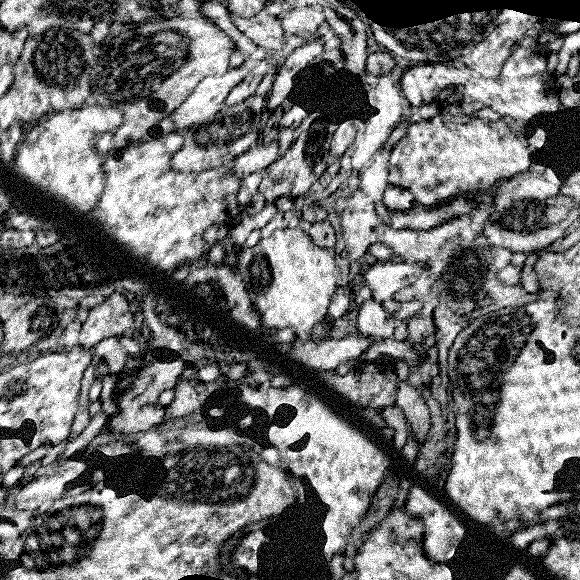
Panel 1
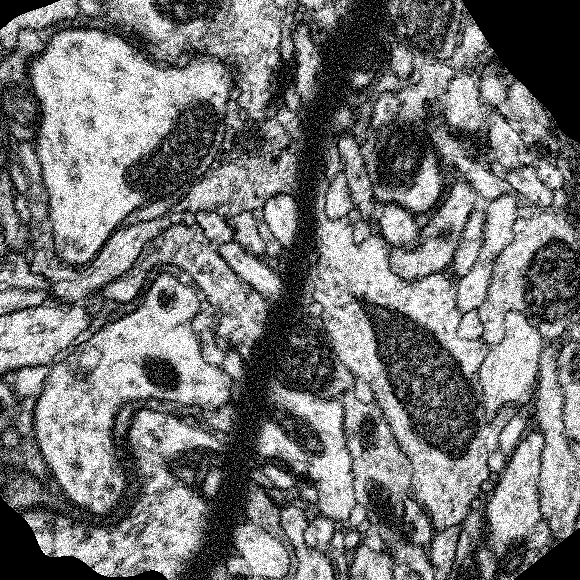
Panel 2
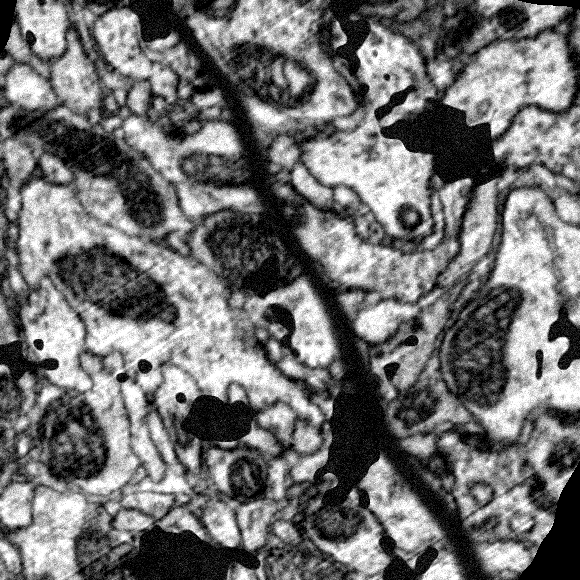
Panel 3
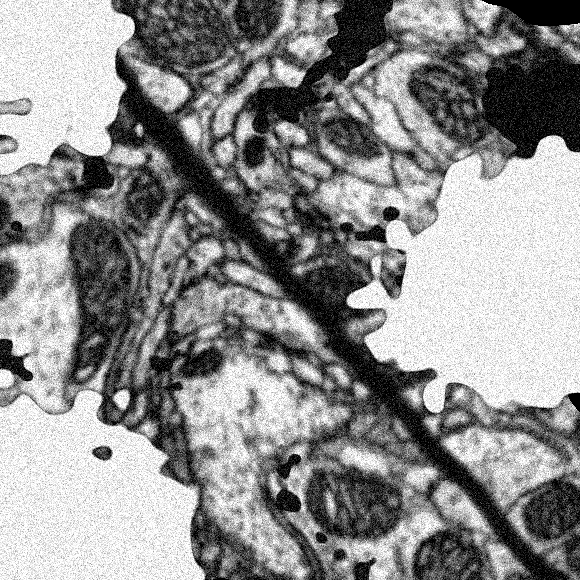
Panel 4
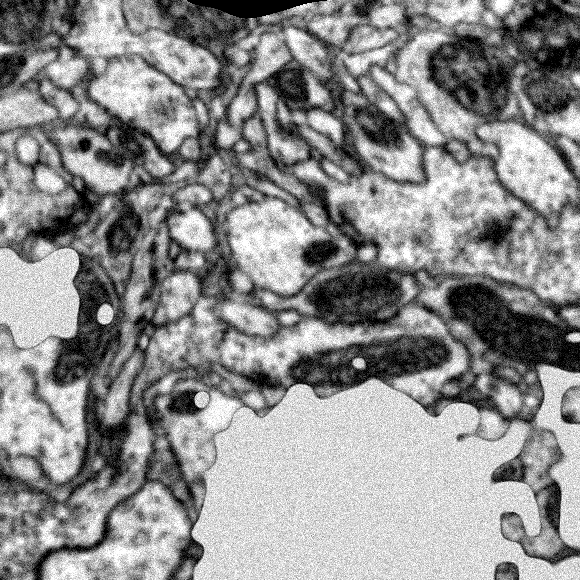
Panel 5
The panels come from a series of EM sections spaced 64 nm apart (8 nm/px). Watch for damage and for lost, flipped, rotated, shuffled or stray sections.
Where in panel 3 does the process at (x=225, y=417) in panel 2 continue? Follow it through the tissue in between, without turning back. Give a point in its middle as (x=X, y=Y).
(x=284, y=151)

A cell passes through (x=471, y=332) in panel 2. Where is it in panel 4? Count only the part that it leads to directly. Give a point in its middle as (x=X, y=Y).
(x=423, y=158)

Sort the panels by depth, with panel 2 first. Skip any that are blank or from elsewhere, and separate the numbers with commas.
2, 3, 5, 4, 1

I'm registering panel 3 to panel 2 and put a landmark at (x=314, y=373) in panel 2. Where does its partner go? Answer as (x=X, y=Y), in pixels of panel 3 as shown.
(x=218, y=225)

